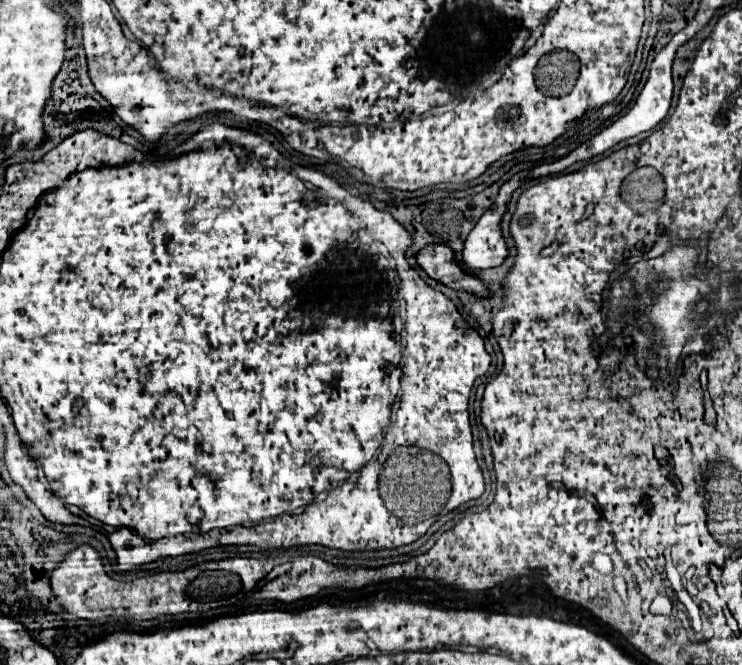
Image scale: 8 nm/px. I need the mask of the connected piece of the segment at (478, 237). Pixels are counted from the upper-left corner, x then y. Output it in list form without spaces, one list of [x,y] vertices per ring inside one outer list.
[[[526,171],[516,174],[506,183],[502,184],[494,204],[482,214],[482,218],[476,222],[476,226],[470,230],[470,234],[464,240],[462,248],[462,262],[464,266],[472,270],[486,270],[500,266],[502,260],[508,254],[506,242],[502,238],[500,220],[506,212],[507,204],[514,192],[524,180]]]

